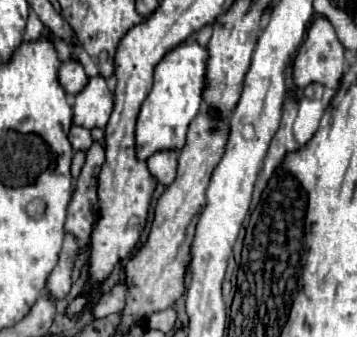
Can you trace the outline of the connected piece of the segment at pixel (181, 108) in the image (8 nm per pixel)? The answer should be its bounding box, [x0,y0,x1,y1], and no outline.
[136,43,208,161]

